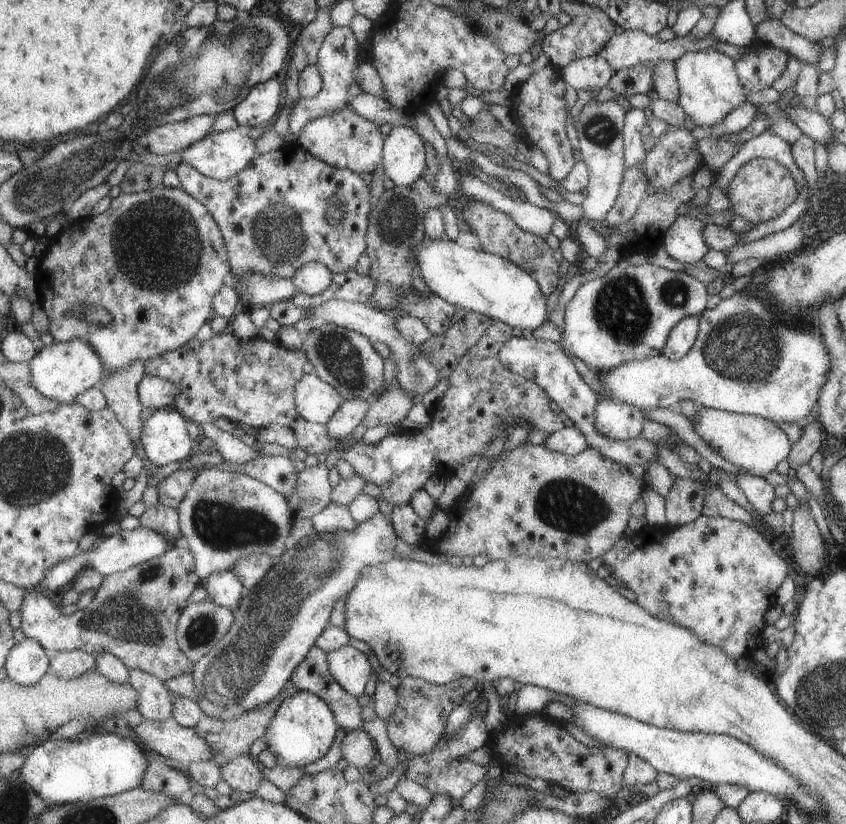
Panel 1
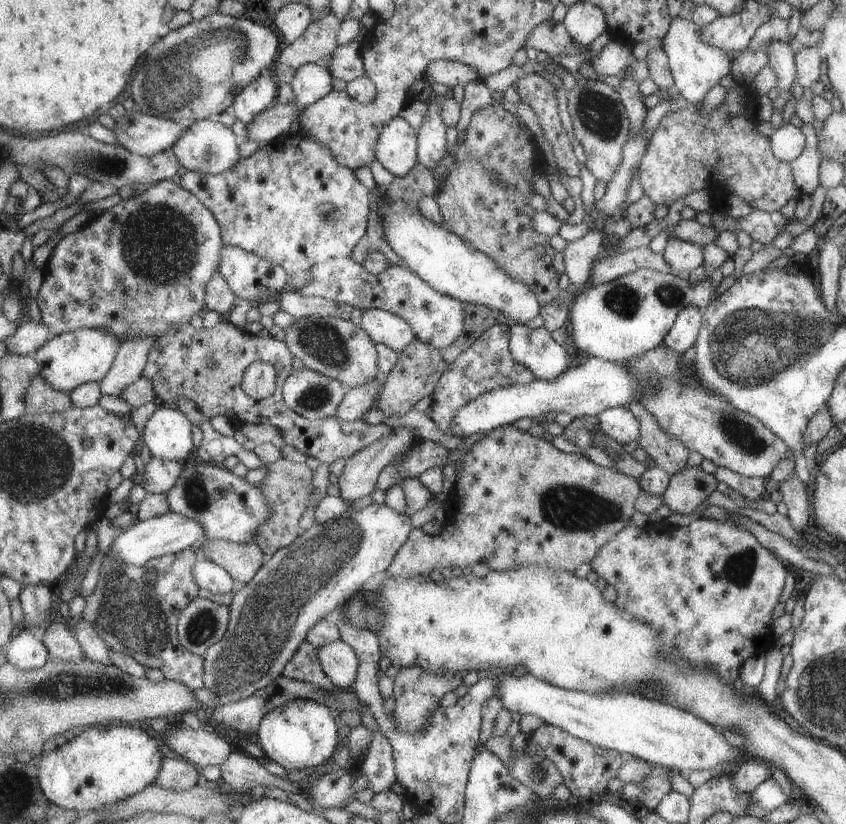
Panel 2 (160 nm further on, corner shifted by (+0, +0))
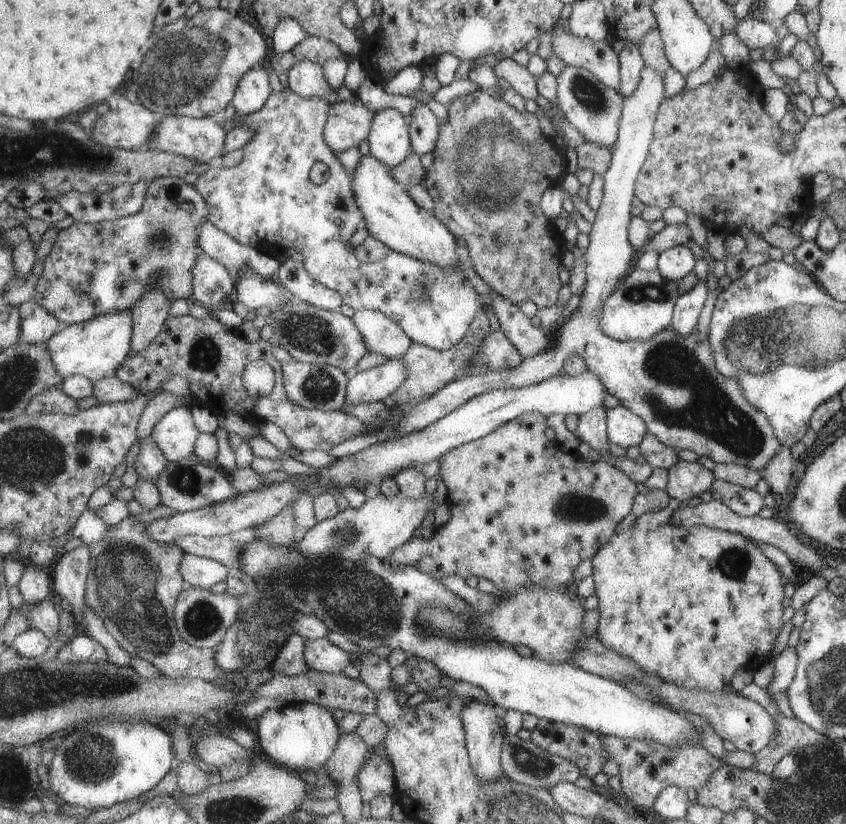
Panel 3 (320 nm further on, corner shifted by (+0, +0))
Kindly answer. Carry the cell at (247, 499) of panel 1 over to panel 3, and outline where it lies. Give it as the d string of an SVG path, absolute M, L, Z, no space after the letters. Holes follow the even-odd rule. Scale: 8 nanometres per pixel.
M195 454L180 461L168 461L155 481L161 493L162 503L174 508L179 513L192 511L237 496L234 485L231 486L231 482L219 472L219 467L200 461Z

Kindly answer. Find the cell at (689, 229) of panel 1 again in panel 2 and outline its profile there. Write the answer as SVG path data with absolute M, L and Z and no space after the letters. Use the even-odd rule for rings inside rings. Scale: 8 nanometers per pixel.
M669 234L662 257L672 268L671 274L685 275L702 265L702 246L673 238Z

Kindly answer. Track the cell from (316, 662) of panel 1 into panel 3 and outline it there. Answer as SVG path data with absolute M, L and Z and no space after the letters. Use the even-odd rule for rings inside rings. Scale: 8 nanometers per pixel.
M293 633L272 664L273 674L292 677L311 670L305 657L307 641L299 633Z

